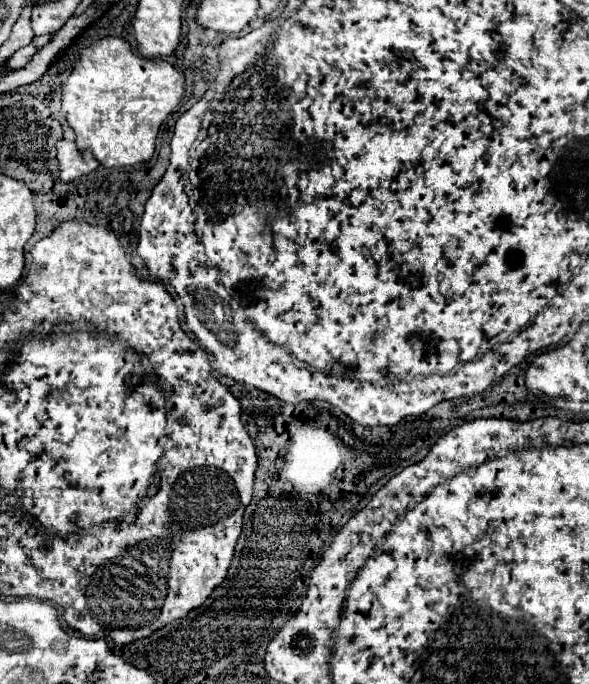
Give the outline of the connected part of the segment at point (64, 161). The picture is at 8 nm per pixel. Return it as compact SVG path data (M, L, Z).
M58 140L56 150L58 150L58 164L60 164L60 180L64 184L80 176L86 176L100 166L92 154L82 154L74 142Z

